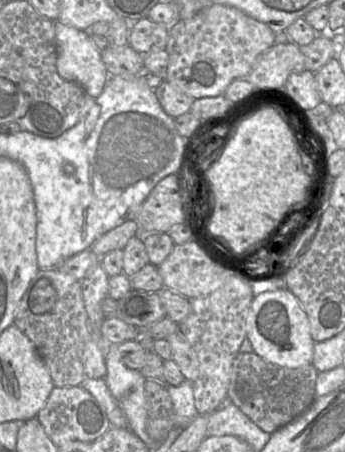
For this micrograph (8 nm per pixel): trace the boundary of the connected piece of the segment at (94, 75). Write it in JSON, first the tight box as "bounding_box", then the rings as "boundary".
{"bounding_box":[54,20,109,97],"boundary":[[[59,20],[54,22],[58,74],[65,80],[79,84],[88,96],[98,97],[109,78],[101,51],[85,31],[63,24]]]}

